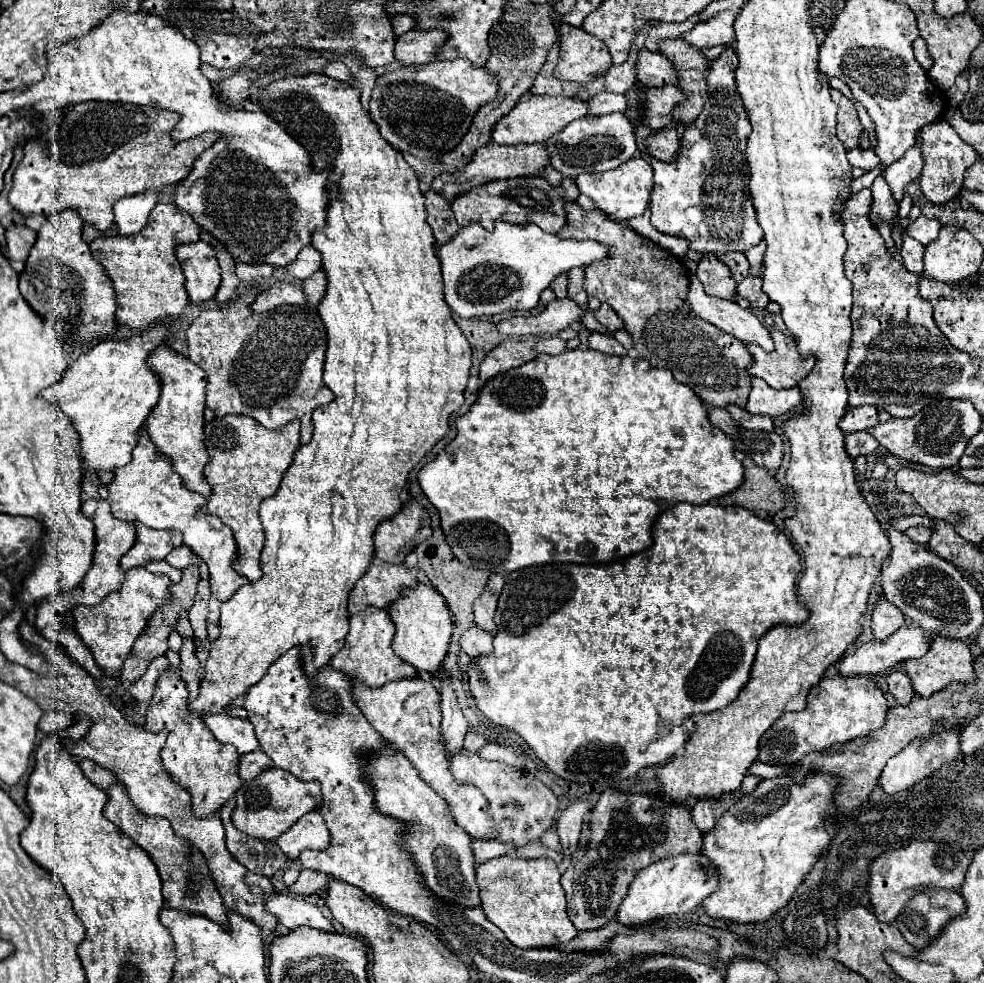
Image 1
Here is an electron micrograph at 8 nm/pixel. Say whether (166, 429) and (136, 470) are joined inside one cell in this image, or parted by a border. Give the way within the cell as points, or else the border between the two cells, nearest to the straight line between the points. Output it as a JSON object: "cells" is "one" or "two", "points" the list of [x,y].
{"cells":"two","points":[[143,427],[148,431],[156,448],[165,457],[169,458],[172,468],[182,477],[184,486],[206,497]]}

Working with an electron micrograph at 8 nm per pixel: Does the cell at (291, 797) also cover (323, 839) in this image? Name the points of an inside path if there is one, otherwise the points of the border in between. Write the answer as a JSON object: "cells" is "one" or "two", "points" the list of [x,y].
{"cells":"two","points":[[274,841],[301,817],[304,817],[304,814],[318,808]]}

